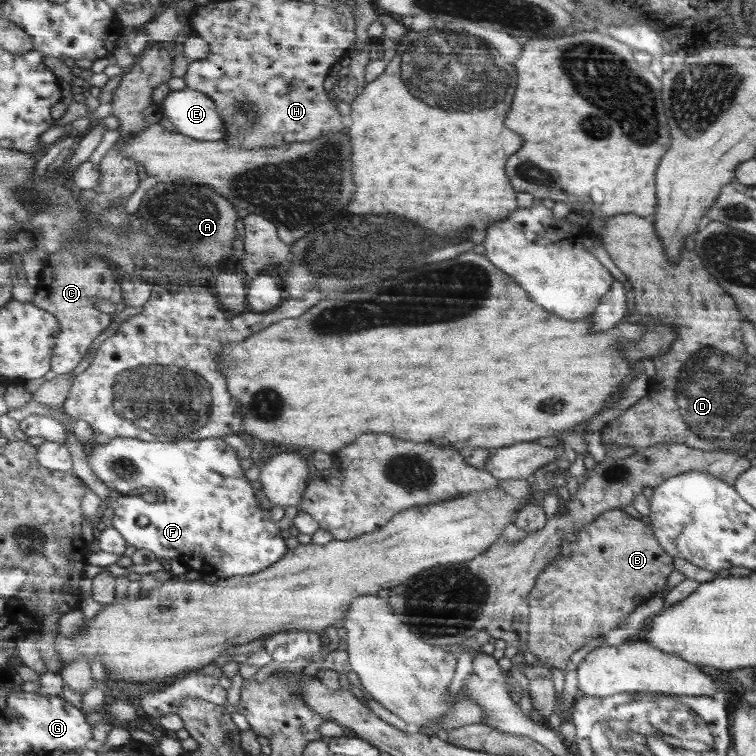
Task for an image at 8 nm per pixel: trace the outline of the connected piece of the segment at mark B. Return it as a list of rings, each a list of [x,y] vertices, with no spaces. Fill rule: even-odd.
[[[622,508],[610,509],[588,525],[578,527],[573,548],[570,556],[560,554],[548,564],[528,595],[530,639],[527,645],[530,652],[538,658],[532,666],[526,666],[524,675],[530,681],[536,676],[547,676],[552,679],[549,667],[561,669],[566,675],[566,668],[570,666],[570,656],[576,650],[586,646],[591,639],[622,626],[626,616],[630,616],[638,606],[648,602],[654,596],[654,592],[662,590],[666,586],[668,576],[674,572],[672,556],[654,538],[654,532],[646,524],[642,524],[640,519],[632,518]]]

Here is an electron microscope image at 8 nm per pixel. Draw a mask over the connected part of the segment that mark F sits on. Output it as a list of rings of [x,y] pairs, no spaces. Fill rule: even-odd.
[[[100,436],[99,442],[94,444],[85,445],[85,451],[87,454],[87,462],[90,464],[94,475],[98,479],[102,480],[109,488],[114,490],[114,492],[121,493],[114,502],[108,503],[108,505],[114,510],[113,524],[122,534],[127,538],[127,541],[136,546],[138,549],[148,548],[148,550],[153,550],[157,555],[159,560],[164,560],[164,558],[174,558],[178,560],[183,565],[183,569],[188,569],[193,575],[199,575],[202,579],[228,579],[236,575],[251,575],[258,571],[263,571],[264,569],[272,566],[272,564],[278,562],[282,559],[286,552],[286,542],[284,538],[280,536],[280,530],[278,530],[278,522],[272,520],[270,512],[260,508],[257,498],[254,498],[254,488],[250,488],[250,482],[246,480],[246,476],[242,474],[240,470],[240,462],[236,458],[236,452],[224,444],[224,439],[222,437],[213,437],[204,440],[181,440],[172,442],[152,442],[145,441],[144,439],[130,438],[130,437],[118,437],[118,438],[104,438]],[[144,486],[157,490],[163,490],[166,495],[166,501],[150,503],[146,502],[141,494],[137,491]]]

